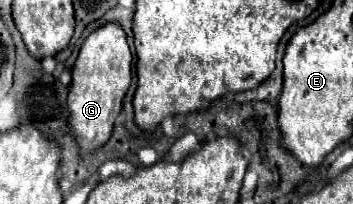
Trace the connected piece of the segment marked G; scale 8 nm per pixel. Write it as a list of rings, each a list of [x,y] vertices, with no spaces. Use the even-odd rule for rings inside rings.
[[[109,22],[97,30],[93,30],[77,56],[77,62],[71,70],[71,86],[69,86],[69,124],[75,132],[75,138],[81,146],[81,152],[89,152],[105,144],[113,132],[115,118],[119,116],[125,92],[131,84],[131,50],[127,44],[125,30]]]

